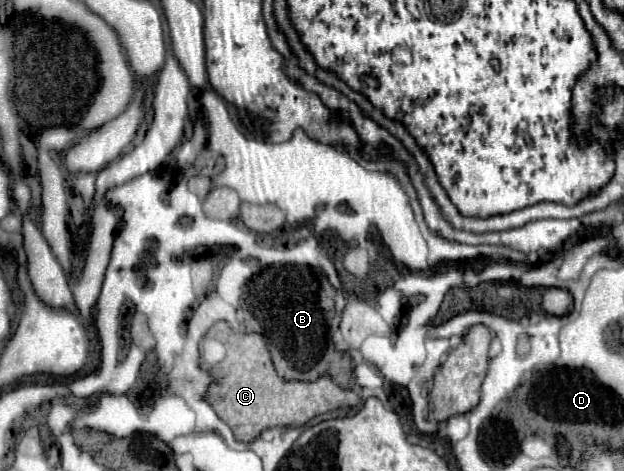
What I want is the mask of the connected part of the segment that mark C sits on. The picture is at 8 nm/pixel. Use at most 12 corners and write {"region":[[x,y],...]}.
{"region":[[263,335],[201,341],[209,403],[249,443],[359,397],[329,375],[285,381]]}

